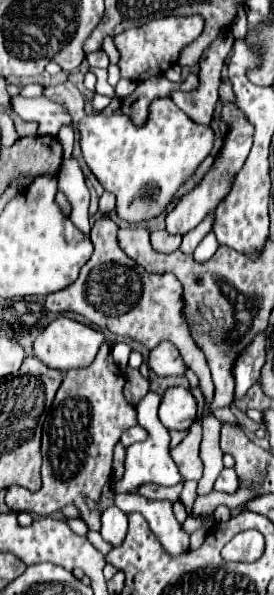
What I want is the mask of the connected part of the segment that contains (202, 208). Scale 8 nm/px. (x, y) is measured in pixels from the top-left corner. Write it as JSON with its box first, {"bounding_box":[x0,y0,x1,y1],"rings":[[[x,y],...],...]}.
{"bounding_box":[166,79,254,235],"rings":[[[222,79],[222,83],[220,83],[220,101],[222,101],[220,119],[228,125],[228,135],[226,135],[224,147],[222,147],[220,155],[216,157],[214,165],[212,165],[212,167],[208,169],[208,173],[202,177],[202,181],[200,181],[190,193],[186,193],[186,195],[176,203],[176,207],[166,215],[166,229],[168,229],[168,233],[180,233],[180,235],[188,233],[190,229],[194,229],[208,213],[212,213],[212,211],[224,201],[224,197],[230,193],[230,187],[232,187],[232,181],[234,181],[236,173],[240,171],[240,165],[244,165],[244,161],[246,161],[246,157],[248,157],[248,151],[250,151],[250,147],[252,147],[254,127],[246,121],[246,115],[240,113],[240,107],[236,105],[230,79]]]}

